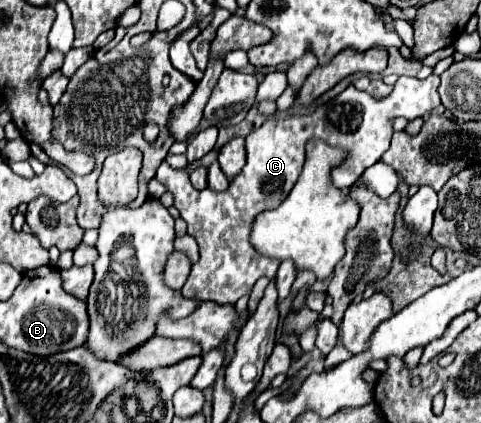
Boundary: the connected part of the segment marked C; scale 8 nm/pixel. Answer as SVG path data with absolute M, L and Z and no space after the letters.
M430 75L428 79L400 77L388 97L374 99L350 85L334 99L334 103L326 103L310 115L282 121L268 119L260 129L254 129L246 137L246 165L224 193L216 193L208 187L198 191L192 187L184 169L176 171L166 161L162 161L156 171L156 179L174 195L174 207L188 223L188 235L192 235L200 245L200 259L192 265L190 277L182 287L182 295L200 301L214 301L220 305L234 305L240 297L250 295L252 285L260 277L274 279L278 263L250 247L250 225L258 211L274 209L286 199L306 161L306 141L316 137L346 151L344 161L332 167L330 179L338 189L348 189L362 175L362 171L380 161L380 155L388 149L392 137L392 117L404 117L412 121L442 105L438 87L438 75Z

